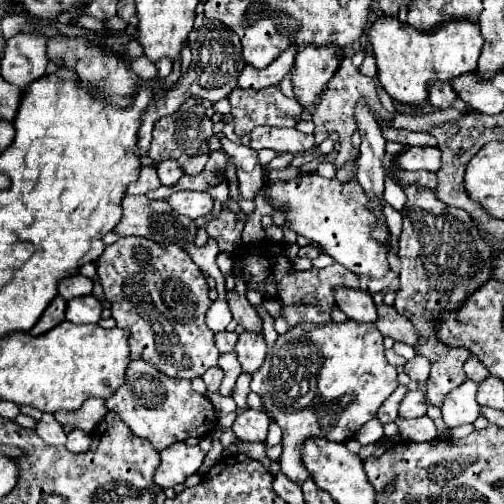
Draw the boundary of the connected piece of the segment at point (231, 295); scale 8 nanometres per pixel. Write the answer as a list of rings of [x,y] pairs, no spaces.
[[[228,291],[228,303],[230,303],[230,309],[232,309],[236,323],[240,323],[246,331],[262,333],[262,317],[248,303],[246,297],[240,297],[236,291]]]

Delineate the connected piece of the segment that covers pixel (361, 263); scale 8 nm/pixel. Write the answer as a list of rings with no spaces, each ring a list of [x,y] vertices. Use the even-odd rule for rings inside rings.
[[[304,173],[286,183],[276,181],[268,191],[274,207],[286,209],[286,221],[290,227],[306,237],[310,243],[318,245],[326,255],[330,255],[336,263],[344,265],[348,271],[358,277],[382,279],[390,273],[390,241],[378,243],[372,239],[372,231],[380,227],[380,219],[368,209],[368,197],[364,189],[360,189],[358,181],[350,181],[348,185],[340,185],[336,179],[320,177],[318,173]]]

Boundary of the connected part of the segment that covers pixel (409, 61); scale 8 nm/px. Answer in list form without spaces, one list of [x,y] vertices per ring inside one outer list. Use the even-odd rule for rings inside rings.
[[[382,15],[374,21],[372,29],[368,29],[368,39],[378,65],[378,81],[384,91],[394,101],[420,109],[428,103],[428,87],[432,81],[452,81],[454,77],[472,73],[482,49],[478,25],[470,21],[450,21],[430,31],[414,31],[396,17]]]

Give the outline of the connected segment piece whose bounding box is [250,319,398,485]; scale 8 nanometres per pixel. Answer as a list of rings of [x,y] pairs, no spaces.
[[[348,319],[346,323],[332,323],[332,321],[330,321],[328,325],[298,325],[296,329],[288,329],[284,335],[278,337],[274,349],[268,351],[264,365],[260,367],[260,373],[254,373],[254,375],[252,375],[250,389],[262,397],[268,415],[282,427],[282,435],[284,435],[284,437],[282,437],[284,453],[282,453],[280,465],[282,465],[282,473],[284,473],[292,483],[302,485],[302,483],[308,479],[306,469],[304,469],[304,465],[302,465],[302,461],[300,461],[300,447],[302,447],[302,441],[306,441],[308,437],[324,437],[324,439],[328,439],[328,441],[348,441],[348,439],[352,439],[354,433],[356,433],[366,421],[370,421],[370,419],[376,417],[378,407],[396,391],[396,387],[398,387],[398,379],[396,379],[398,373],[396,373],[396,369],[386,361],[382,341],[384,341],[384,337],[382,337],[382,333],[376,329],[376,325],[356,325],[356,321],[350,321],[350,319]]]

